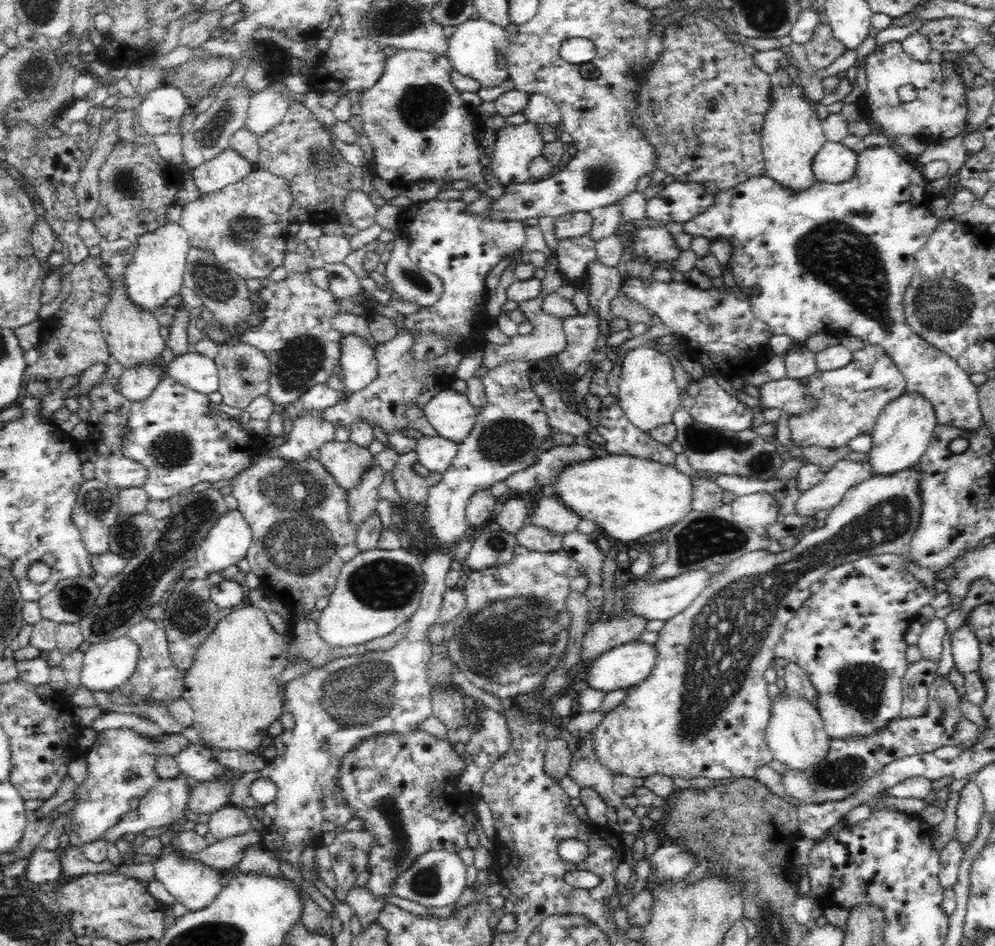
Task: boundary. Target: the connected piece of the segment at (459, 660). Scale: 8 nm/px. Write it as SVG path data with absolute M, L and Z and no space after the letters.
M522 545L514 548L514 558L512 562L508 564L498 564L498 566L492 566L492 568L484 568L484 570L468 571L465 572L463 580L461 581L461 587L464 594L467 596L466 606L464 610L454 619L454 634L452 638L444 644L448 647L449 657L453 664L457 664L462 673L466 675L468 681L475 687L483 689L486 693L493 695L494 697L500 698L503 702L510 702L512 698L517 695L527 694L534 691L541 683L545 682L545 678L555 667L556 662L560 660L560 657L564 654L564 649L567 647L569 641L569 626L570 613L566 611L565 604L566 598L570 594L570 581L574 576L584 575L584 569L580 566L578 561L574 560L574 557L570 557L568 552L562 547L556 552L538 552L532 549L526 549Z

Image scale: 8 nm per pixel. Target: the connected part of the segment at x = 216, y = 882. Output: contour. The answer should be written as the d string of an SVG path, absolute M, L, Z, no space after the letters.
M160 854L153 865L155 878L190 912L206 908L222 890L219 871L197 860Z

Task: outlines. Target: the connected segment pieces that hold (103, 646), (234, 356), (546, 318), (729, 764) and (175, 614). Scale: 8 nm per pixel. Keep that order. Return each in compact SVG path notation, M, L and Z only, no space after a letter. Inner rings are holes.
M128 635L90 644L83 658L81 685L92 692L110 692L124 685L134 675L138 658L140 658L140 647Z
M241 343L237 346L222 345L215 361L219 372L218 392L222 394L222 402L226 406L245 409L250 402L266 397L269 391L271 362L264 352Z
M537 294L534 298L522 301L518 303L518 307L521 312L524 312L526 318L534 325L534 330L527 334L527 336L517 335L510 337L508 344L496 345L487 343L486 348L483 350L483 358L479 363L481 368L490 370L498 364L504 364L504 362L516 362L516 361L534 361L535 359L546 359L552 354L560 354L566 349L568 345L566 333L564 332L564 325L561 318L554 317L546 313L542 309L542 294Z
M918 465L912 468L902 469L900 472L890 473L890 476L872 476L868 480L856 484L852 489L843 494L842 500L827 513L823 514L825 523L821 528L813 528L810 531L799 536L799 541L790 550L783 550L778 553L768 553L768 551L754 550L726 562L725 567L717 573L712 573L710 584L702 590L700 596L694 599L694 602L679 612L676 616L664 622L664 628L660 630L659 636L654 642L654 647L658 651L656 656L656 664L652 668L652 673L642 683L636 684L627 690L625 700L616 706L612 712L608 712L605 718L596 726L593 731L593 742L598 761L608 768L615 776L622 778L646 778L652 774L664 774L672 778L708 778L708 780L722 780L730 776L756 778L756 768L768 765L774 759L773 753L767 744L766 731L771 718L771 709L773 699L768 696L764 673L773 664L776 658L774 648L780 640L782 633L786 630L786 625L791 618L794 618L796 611L802 608L805 600L811 595L808 588L813 582L820 581L821 578L831 568L841 564L858 560L863 556L898 554L904 558L908 558L910 552L910 542L914 532L918 528L921 520L921 498L919 485L921 480Z
M232 565L208 576L199 574L195 579L179 578L158 603L164 609L162 623L166 629L171 659L174 666L182 673L187 672L194 664L194 656L196 656L198 647L208 638L218 621L232 611L232 609L220 608L211 599L212 587L223 580L239 582L246 589L246 593L250 592L250 588L246 585L246 575L238 569L237 565Z

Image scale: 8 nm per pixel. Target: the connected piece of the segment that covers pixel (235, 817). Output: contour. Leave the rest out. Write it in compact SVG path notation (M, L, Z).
M230 804L210 813L210 821L207 825L209 833L218 840L244 834L251 830L250 818L244 813L243 808Z

